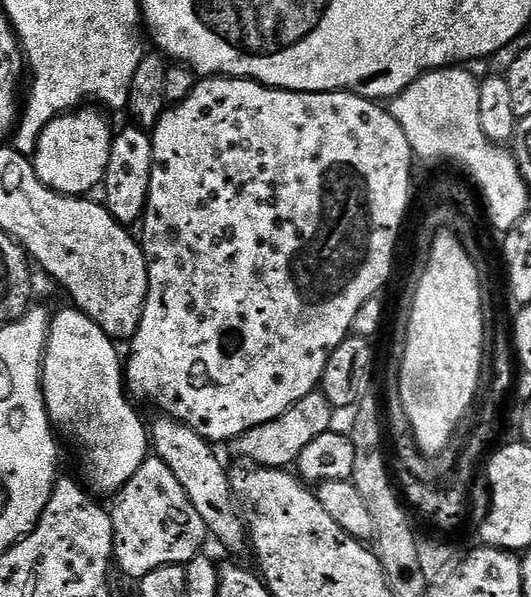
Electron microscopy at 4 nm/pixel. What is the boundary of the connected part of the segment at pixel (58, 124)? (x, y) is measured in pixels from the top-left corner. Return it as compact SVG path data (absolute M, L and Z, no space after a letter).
M79 108L59 114L40 132L32 161L40 180L56 192L86 196L103 185L108 168L112 129L98 108Z

